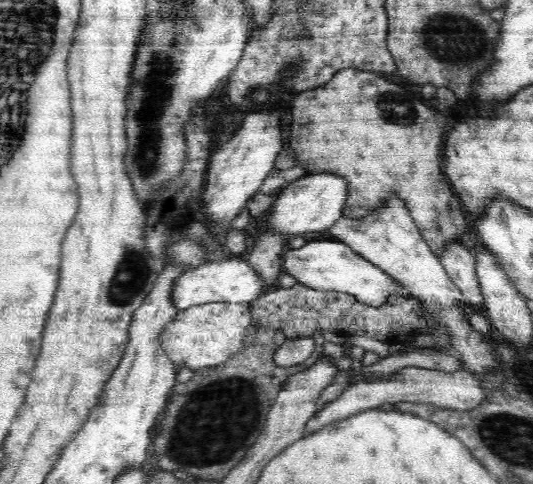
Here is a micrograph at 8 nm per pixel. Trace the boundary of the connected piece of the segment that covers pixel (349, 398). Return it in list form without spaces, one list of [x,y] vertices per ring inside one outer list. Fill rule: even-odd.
[[[403,367],[403,369],[399,369],[399,371],[384,378],[378,378],[373,381],[362,379],[346,387],[335,401],[327,403],[323,409],[320,409],[309,419],[305,426],[305,435],[315,433],[315,431],[323,429],[329,423],[347,419],[347,417],[357,415],[361,411],[379,408],[379,405],[384,405],[385,403],[399,403],[399,401],[403,401],[465,411],[474,409],[482,404],[483,399],[489,397],[490,394],[483,392],[481,381],[477,375],[469,374],[469,372],[463,369],[453,371],[453,373],[445,373],[433,369]]]

